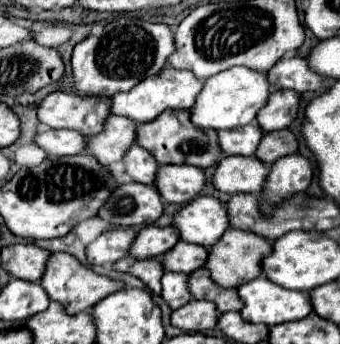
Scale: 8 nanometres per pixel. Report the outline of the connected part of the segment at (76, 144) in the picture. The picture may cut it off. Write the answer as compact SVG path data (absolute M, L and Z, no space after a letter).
M48 129L36 135L36 145L44 147L50 155L78 155L86 153L86 135L70 129Z

